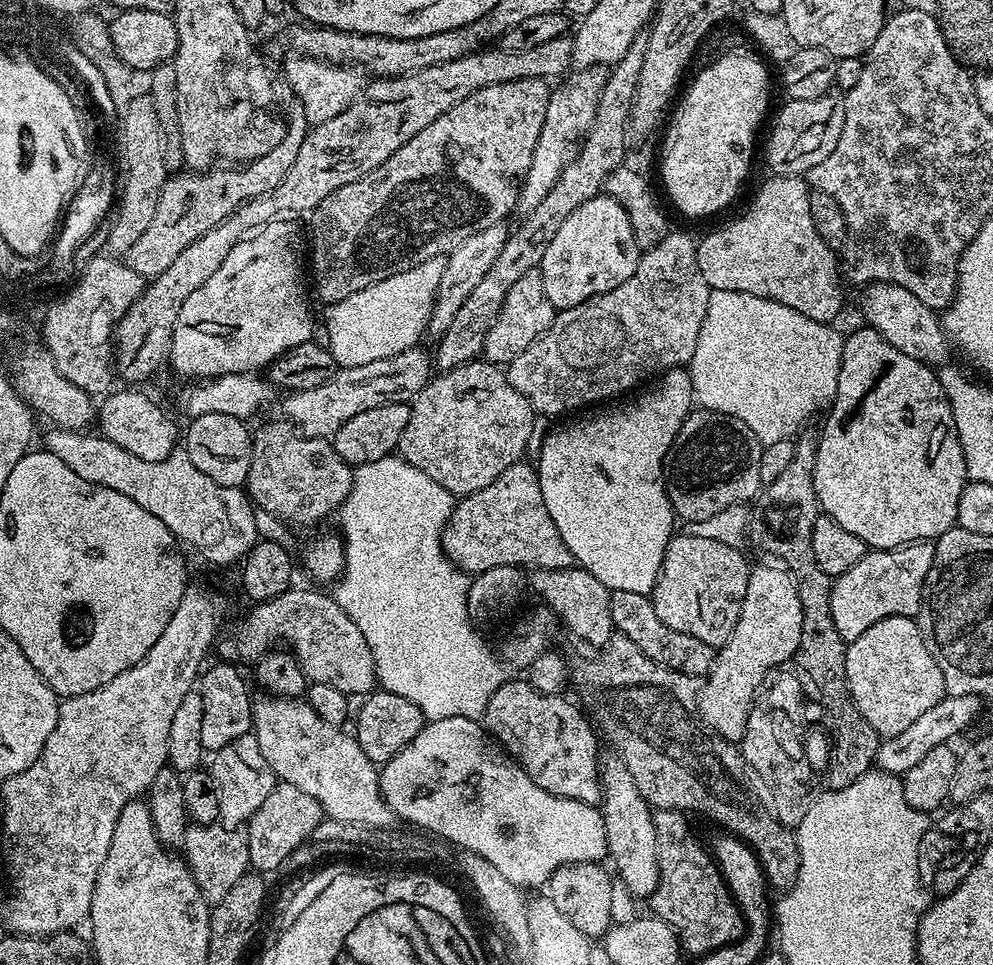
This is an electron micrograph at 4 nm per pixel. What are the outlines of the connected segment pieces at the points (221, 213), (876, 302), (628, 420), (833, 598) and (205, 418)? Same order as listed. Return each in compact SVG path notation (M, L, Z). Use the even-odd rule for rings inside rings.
M289 134L282 143L272 145L264 156L247 161L243 166L216 166L211 170L184 170L169 175L150 226L146 226L142 238L138 238L138 242L134 242L126 254L126 266L145 278L162 274L162 270L166 270L166 266L170 266L170 262L174 262L174 258L178 258L186 246L190 246L190 242L217 228L230 213L248 203L250 198L258 198L260 194L274 190L274 186L286 178L286 170L294 166L299 145L299 139Z
M870 284L864 292L864 320L867 327L882 334L890 346L898 346L902 354L918 358L918 362L929 366L940 366L945 363L950 349L950 341L944 335L941 317L926 302L918 302L910 290L902 290L897 284Z
M671 368L652 386L625 412L604 406L593 416L580 414L560 422L565 424L558 425L541 442L538 463L542 502L546 502L546 510L550 510L550 518L554 518L558 534L562 534L562 542L570 546L573 561L594 574L594 578L612 592L630 590L643 596L648 596L655 586L666 546L674 535L674 513L666 487L666 461L682 422L694 408L691 371Z
M928 542L905 544L902 548L868 550L846 574L835 577L830 594L830 614L838 634L846 642L870 630L874 622L891 616L915 617L924 597L924 583L934 562L934 547Z
M202 414L191 417L187 422L188 429L182 432L182 450L190 454L190 462L194 462L206 478L214 478L218 486L239 488L247 485L253 437L250 428L248 432L249 425L230 414Z

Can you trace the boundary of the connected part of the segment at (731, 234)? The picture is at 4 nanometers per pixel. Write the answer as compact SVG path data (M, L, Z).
M773 175L772 180L768 180L752 196L752 201L748 204L748 209L741 216L733 218L729 224L724 224L721 228L716 228L713 232L708 232L704 237L699 237L696 245L696 257L698 258L698 270L702 270L702 278L706 278L708 287L713 292L718 290L734 290L742 294L757 295L758 298L772 299L774 302L782 303L783 306L790 306L799 314L804 314L806 318L814 319L816 322L827 324L835 321L834 318L840 312L840 307L844 304L844 288L840 285L842 281L842 268L838 263L837 253L826 242L822 242L822 237L818 235L818 230L814 230L814 222L810 219L810 198L808 193L810 185L804 176L778 176Z

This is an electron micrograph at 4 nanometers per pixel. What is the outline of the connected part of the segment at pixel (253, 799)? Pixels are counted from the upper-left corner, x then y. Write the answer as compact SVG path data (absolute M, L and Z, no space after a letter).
M251 734L234 738L230 746L222 746L222 750L211 753L210 764L211 760L210 771L218 782L218 799L222 802L220 820L229 826L247 825L258 806L266 802L270 790L278 783L270 762L262 758L262 750L258 748L258 742Z

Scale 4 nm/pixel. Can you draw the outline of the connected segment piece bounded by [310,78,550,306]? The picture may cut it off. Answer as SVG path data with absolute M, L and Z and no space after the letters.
M522 78L514 82L498 82L498 86L486 86L482 90L478 90L474 94L470 94L470 98L466 98L462 102L458 102L458 106L454 106L450 110L446 110L446 114L442 114L438 118L434 118L434 122L430 122L430 126L426 126L426 130L422 130L419 134L414 134L414 138L410 138L410 142L406 142L406 146L402 146L402 150L398 150L394 154L390 154L390 158L386 158L386 162L382 162L382 166L378 166L378 170L374 170L370 174L366 174L362 178L358 178L358 182L350 182L350 186L342 186L338 190L334 190L334 194L330 194L326 198L322 198L322 202L310 213L312 219L312 232L310 228L310 280L316 283L316 292L325 300L325 305L331 306L337 304L340 300L350 298L354 294L358 294L358 290L366 290L366 286L374 286L378 282L382 282L386 278L390 278L399 272L410 270L414 266L418 266L422 262L426 262L435 256L447 257L449 252L453 252L458 246L462 246L462 242L466 242L466 238L470 238L470 234L478 234L478 230L486 230L486 226L494 226L495 224L505 221L506 217L512 210L517 207L520 199L520 185L524 175L530 170L530 162L534 158L534 146L538 146L538 134L542 134L542 126L546 122L546 106L548 105L548 94L550 91L549 81L539 80L538 78Z

